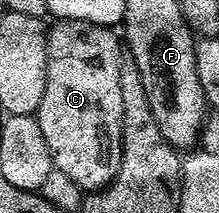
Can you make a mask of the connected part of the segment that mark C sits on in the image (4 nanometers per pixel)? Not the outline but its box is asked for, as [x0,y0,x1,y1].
[34,18,122,192]

